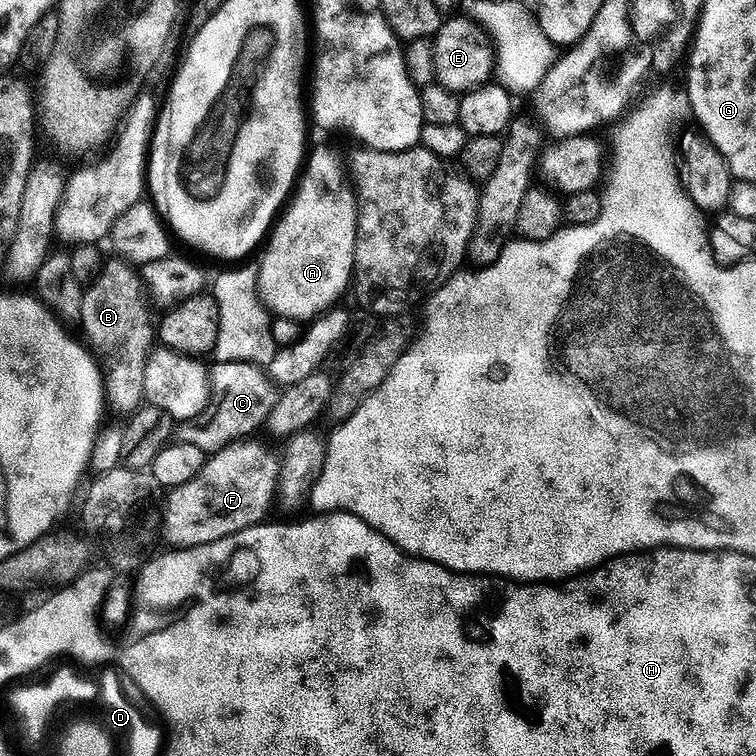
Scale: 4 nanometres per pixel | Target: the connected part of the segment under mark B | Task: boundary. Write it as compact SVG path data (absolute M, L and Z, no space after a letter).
M119 258L109 259L100 273L92 279L92 283L84 288L78 327L84 331L83 339L95 356L96 363L100 365L107 411L116 416L124 416L123 418L131 417L144 400L144 361L154 347L154 320L148 317L148 308L150 306L142 291L137 269Z

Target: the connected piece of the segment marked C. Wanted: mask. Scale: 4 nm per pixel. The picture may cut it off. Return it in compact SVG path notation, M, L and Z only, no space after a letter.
M246 361L213 363L208 368L208 401L197 416L175 425L175 439L190 442L190 446L198 446L205 454L211 454L236 440L251 437L252 431L267 421L277 395L261 365Z

